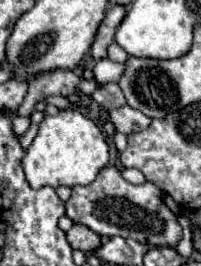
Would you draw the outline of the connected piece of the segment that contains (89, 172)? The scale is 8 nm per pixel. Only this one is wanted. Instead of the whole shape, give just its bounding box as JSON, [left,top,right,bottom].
[22,108,108,190]

